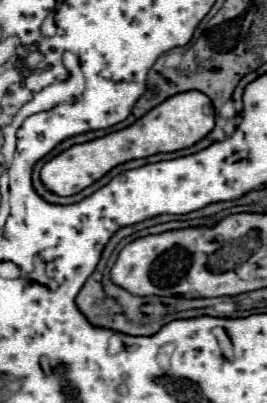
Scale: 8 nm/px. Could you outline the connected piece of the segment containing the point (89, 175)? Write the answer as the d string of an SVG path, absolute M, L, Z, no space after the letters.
M200 91L178 93L166 99L164 103L160 103L158 107L154 107L152 111L148 111L134 125L62 151L42 167L40 179L44 187L56 195L62 197L76 195L84 191L88 185L92 185L94 181L98 181L100 177L104 177L110 169L114 169L120 163L126 163L130 159L150 157L154 153L172 153L172 151L192 147L194 143L204 139L212 129L214 129L212 101Z

